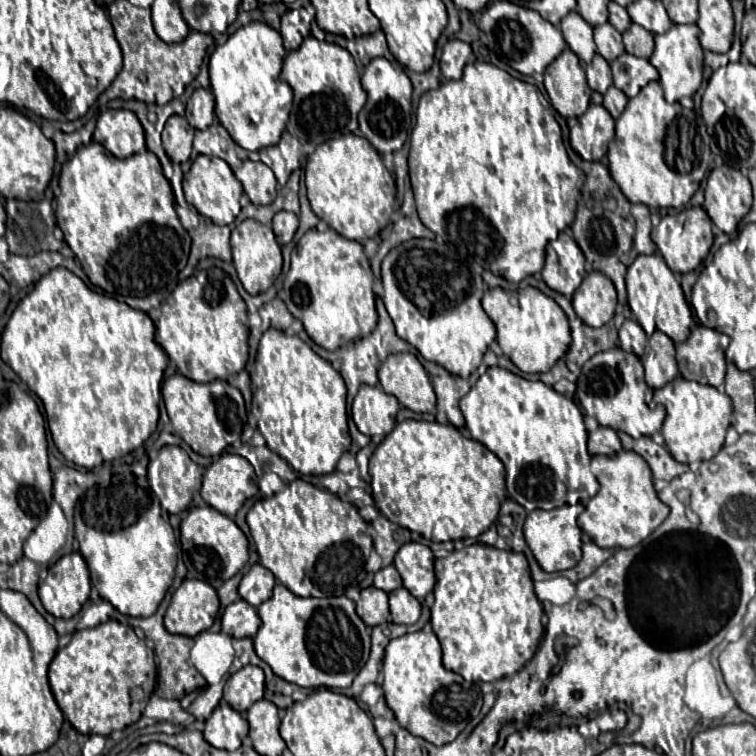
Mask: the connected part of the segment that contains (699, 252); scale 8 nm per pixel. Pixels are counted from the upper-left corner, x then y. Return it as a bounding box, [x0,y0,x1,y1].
[651,207,713,273]

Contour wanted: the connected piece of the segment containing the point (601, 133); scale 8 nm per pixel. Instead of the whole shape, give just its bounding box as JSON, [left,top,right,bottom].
[569,105,615,161]

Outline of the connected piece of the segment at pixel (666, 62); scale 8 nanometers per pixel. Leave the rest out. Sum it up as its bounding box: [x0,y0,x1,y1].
[651,25,703,103]

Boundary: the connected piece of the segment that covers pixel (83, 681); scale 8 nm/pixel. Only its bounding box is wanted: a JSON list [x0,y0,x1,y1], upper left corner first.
[49,621,157,735]

